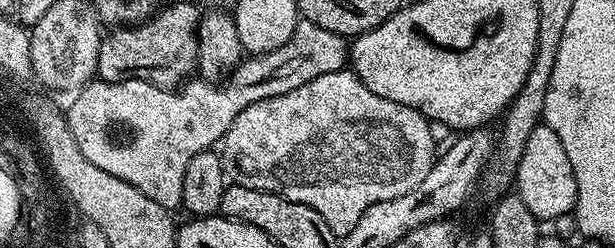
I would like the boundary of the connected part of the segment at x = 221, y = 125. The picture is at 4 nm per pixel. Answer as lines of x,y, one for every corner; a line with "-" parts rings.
301,18
295,26
295,34
291,34
291,38
287,38
279,50
242,59
228,73
229,81
226,84
215,84
212,79
193,78
176,90
170,90
142,80
124,80
112,84
100,78
94,79
72,97
73,105
67,108
69,129
87,162
99,166
99,170
107,170
107,174
115,174
115,178
123,178
123,182
135,186
135,190
143,190
143,194
159,202
159,206
173,210
181,204
187,162
191,162
195,154
210,151
213,143
216,140
218,143
228,132
231,122
235,122
240,112
260,100
287,94
323,74
342,71
346,67
349,50
346,37
323,30
323,26
315,26
315,22

